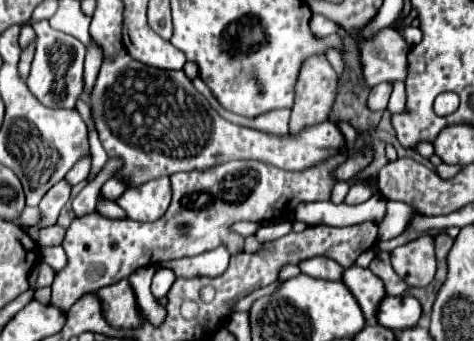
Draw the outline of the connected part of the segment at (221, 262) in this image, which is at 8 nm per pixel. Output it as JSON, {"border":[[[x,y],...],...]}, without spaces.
{"border":[[[220,245],[212,251],[206,251],[196,257],[186,259],[174,259],[174,261],[162,261],[158,267],[168,267],[176,273],[176,277],[194,277],[194,275],[206,275],[206,277],[218,277],[228,267],[230,253],[226,245]]]}

